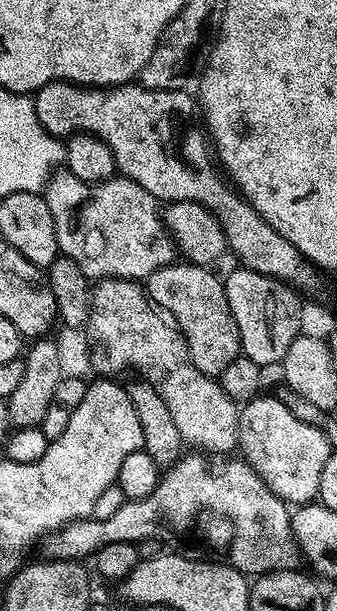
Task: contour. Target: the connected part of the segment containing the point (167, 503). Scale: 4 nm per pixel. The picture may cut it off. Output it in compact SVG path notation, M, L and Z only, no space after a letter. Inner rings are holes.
M184 453L172 467L165 470L160 477L160 484L150 493L150 497L141 499L125 499L122 509L117 509L105 519L75 519L56 531L49 531L39 544L45 560L71 559L84 561L95 556L106 545L114 545L114 541L126 541L139 544L143 539L167 540L169 535L188 547L197 547L205 556L216 561L223 561L229 567L238 569L246 577L269 575L272 571L291 571L299 568L302 556L297 548L296 540L292 536L292 516L289 504L275 495L254 473L251 465L243 458L232 457L227 461L220 461L217 467L211 467L209 460L200 453Z

